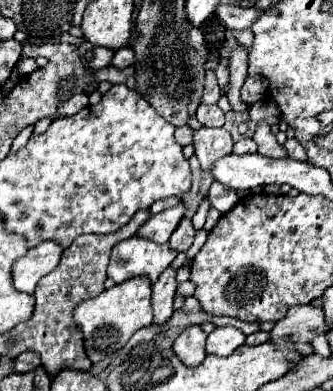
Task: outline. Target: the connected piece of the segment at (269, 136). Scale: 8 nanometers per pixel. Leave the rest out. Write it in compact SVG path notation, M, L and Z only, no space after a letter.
M260 121L256 125L256 133L254 133L252 139L258 143L258 153L264 155L264 157L276 157L276 159L280 159L280 157L288 155L286 149L276 141L276 137L270 131L270 125L266 121Z

